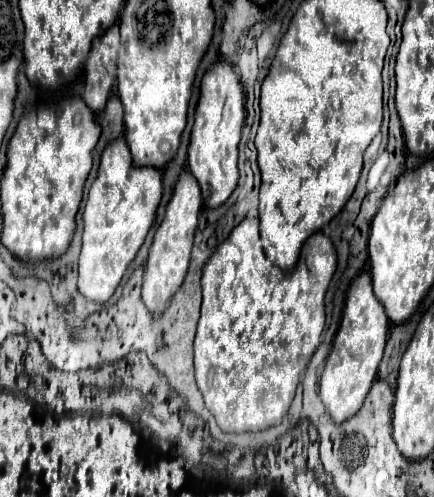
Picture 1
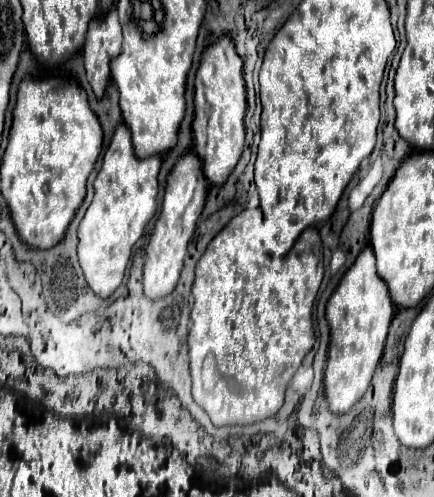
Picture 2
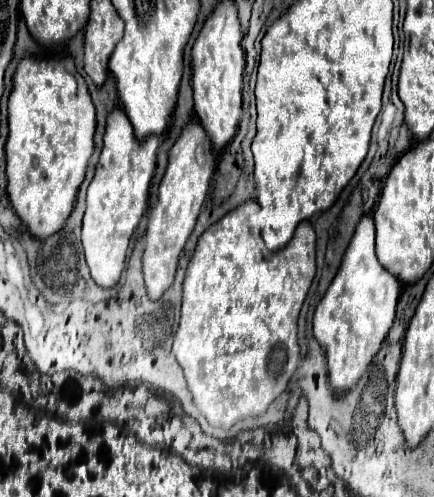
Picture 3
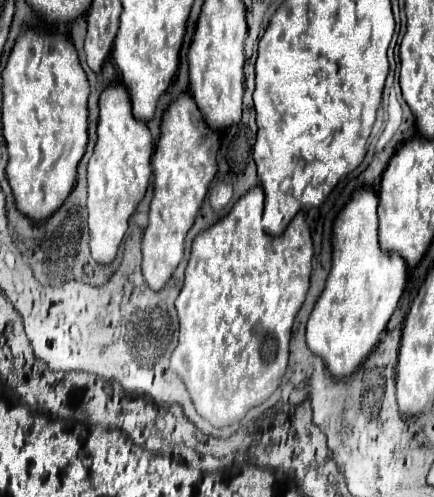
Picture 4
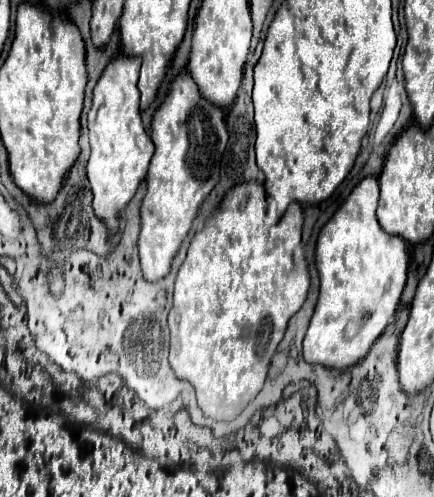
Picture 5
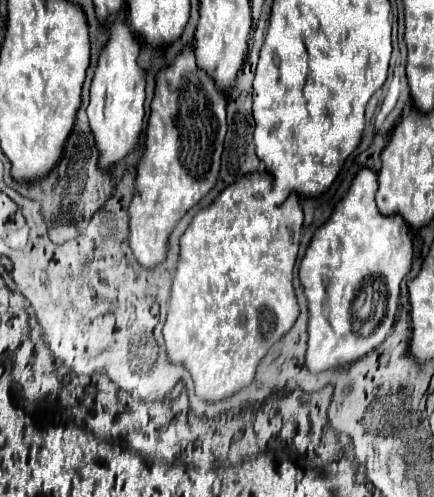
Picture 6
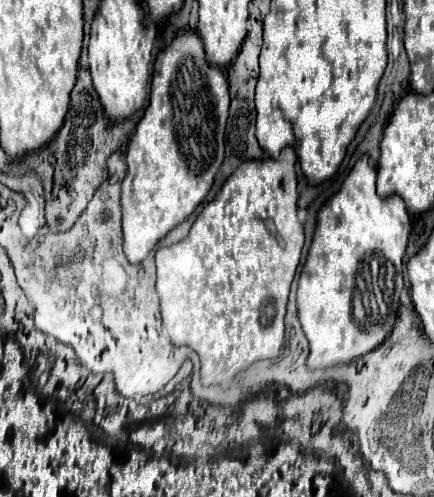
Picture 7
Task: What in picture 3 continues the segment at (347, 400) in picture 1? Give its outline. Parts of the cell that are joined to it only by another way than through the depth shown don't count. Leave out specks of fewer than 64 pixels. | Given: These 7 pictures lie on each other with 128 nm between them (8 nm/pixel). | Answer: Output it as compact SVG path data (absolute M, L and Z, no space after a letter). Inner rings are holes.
M366 214L356 226L336 278L314 312L314 336L326 350L328 380L334 390L352 390L368 370L394 322L398 296L400 282L378 262L374 252L374 222Z

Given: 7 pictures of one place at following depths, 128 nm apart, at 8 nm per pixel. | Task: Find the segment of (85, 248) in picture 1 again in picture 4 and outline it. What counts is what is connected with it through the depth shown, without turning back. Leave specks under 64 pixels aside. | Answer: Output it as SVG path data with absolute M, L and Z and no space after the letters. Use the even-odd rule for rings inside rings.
M120 84L108 86L104 90L104 94L100 96L98 142L96 142L94 154L90 158L90 164L88 164L88 204L86 204L88 230L90 230L88 244L90 244L94 262L100 266L108 266L114 262L120 242L128 230L128 220L146 194L146 188L148 188L150 176L152 176L152 166L150 166L152 154L154 154L154 144L152 144L150 130L144 122L140 122L132 116L132 110L128 108L128 92L124 92L124 88L120 88Z

